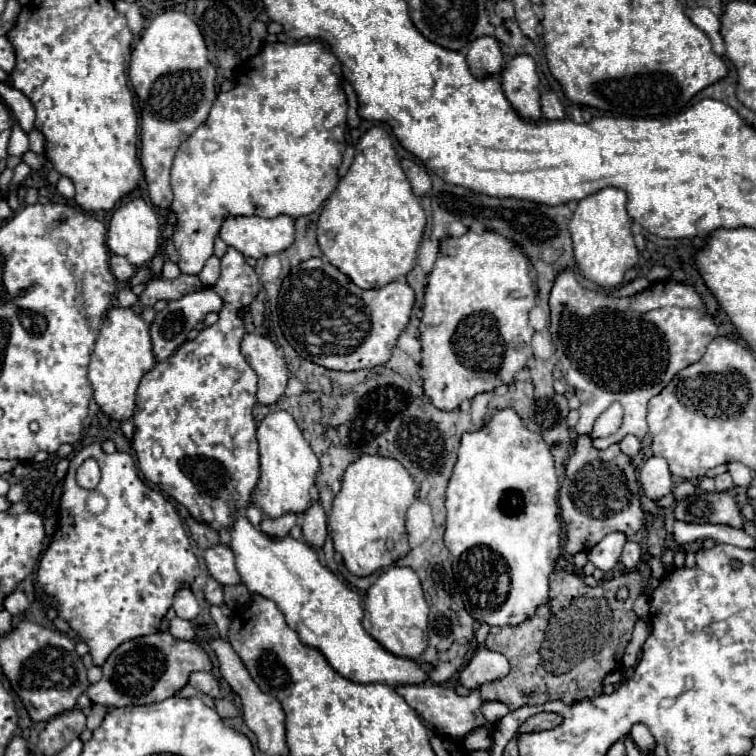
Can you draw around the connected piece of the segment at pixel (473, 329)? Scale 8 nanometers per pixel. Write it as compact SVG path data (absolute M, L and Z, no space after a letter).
M467 230L467 234L459 238L449 236L441 240L441 252L427 278L419 324L423 388L433 406L439 410L453 410L463 400L489 392L503 382L513 382L515 372L525 368L531 356L531 336L535 330L529 326L529 310L535 306L535 296L529 260L511 240L505 240L493 230L481 234Z

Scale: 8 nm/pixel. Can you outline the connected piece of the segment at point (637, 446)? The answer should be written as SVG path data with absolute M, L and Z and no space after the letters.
M625 436L621 442L619 442L621 450L627 454L627 456L635 456L639 450L641 450L641 442L635 438L635 436Z

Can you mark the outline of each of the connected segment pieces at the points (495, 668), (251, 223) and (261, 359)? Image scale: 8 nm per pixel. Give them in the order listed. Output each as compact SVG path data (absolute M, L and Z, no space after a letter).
M479 644L475 648L473 658L459 674L459 684L463 684L469 690L475 690L485 682L491 682L491 680L497 680L499 676L505 676L507 672L509 672L507 658L499 652L491 652L483 644Z
M285 214L271 220L259 216L235 216L223 222L219 236L245 258L257 260L287 250L295 240L295 226L293 218Z
M245 334L241 342L241 352L259 376L257 402L263 406L279 402L287 388L289 370L285 360L277 354L277 346L263 336Z

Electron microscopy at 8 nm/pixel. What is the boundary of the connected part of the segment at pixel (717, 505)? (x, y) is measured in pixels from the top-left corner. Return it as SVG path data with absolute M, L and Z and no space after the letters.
M703 492L683 498L673 508L673 518L693 524L727 524L733 528L743 526L743 516L737 500L729 492Z

